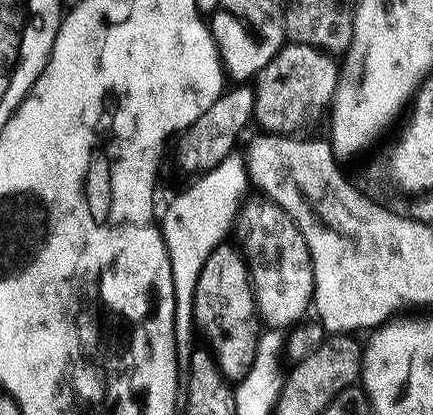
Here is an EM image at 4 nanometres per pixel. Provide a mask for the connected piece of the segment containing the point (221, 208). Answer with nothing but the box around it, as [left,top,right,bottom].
[160,154,250,363]

